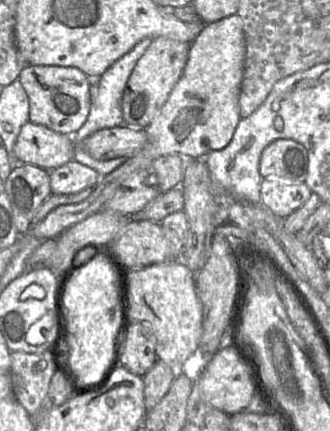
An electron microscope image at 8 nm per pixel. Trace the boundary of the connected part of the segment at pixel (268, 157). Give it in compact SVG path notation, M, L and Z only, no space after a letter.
M277 139L264 148L259 172L263 178L289 179L296 183L306 180L309 168L305 146L293 139Z

